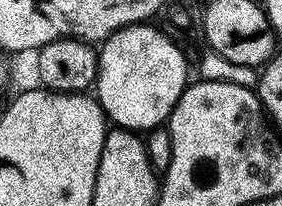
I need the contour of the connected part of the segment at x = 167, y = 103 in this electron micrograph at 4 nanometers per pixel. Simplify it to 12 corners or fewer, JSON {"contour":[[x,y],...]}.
{"contour":[[153,23],[100,42],[95,96],[114,126],[164,126],[185,53]]}

